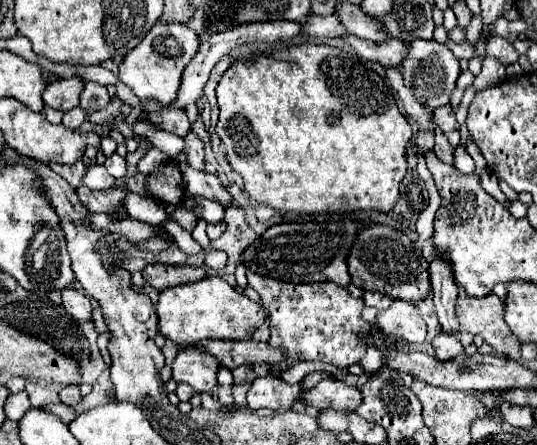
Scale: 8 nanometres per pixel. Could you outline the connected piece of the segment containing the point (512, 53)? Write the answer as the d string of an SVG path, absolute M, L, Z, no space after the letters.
M492 36L492 38L486 42L486 52L488 52L490 56L498 58L504 66L518 62L518 58L520 58L520 54L514 50L514 46L512 46L508 40L498 38L498 36Z

